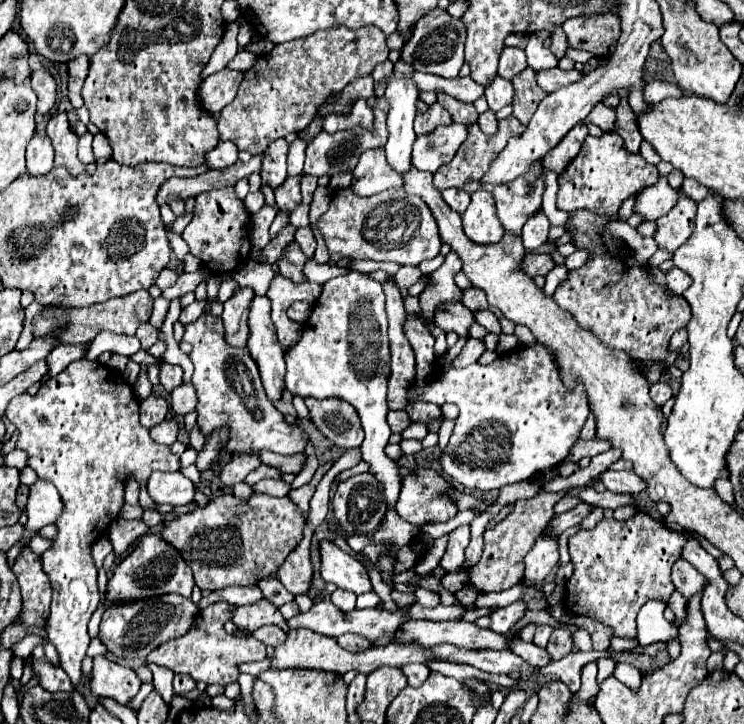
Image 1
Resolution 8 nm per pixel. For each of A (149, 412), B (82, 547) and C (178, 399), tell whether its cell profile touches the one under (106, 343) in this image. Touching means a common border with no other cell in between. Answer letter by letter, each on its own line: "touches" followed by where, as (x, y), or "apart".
A: apart
B: touches (90, 360)
C: apart

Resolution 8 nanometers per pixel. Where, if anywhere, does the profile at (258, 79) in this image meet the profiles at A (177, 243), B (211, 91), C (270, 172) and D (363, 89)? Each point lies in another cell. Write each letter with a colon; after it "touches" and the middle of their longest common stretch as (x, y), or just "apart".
A: apart
B: touches (234, 94)
C: touches (272, 142)
D: touches (351, 80)

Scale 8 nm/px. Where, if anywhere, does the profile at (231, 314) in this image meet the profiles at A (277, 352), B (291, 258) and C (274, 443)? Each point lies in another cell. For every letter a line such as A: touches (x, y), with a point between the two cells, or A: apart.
A: touches (246, 322)
B: apart
C: touches (225, 339)

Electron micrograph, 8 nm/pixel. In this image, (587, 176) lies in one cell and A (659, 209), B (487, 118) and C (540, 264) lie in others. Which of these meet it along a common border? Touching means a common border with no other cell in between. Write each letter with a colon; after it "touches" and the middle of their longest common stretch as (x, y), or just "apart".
A: touches (650, 184)
B: apart
C: apart

